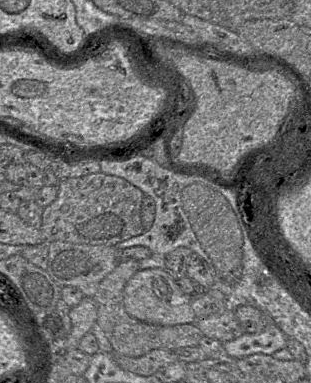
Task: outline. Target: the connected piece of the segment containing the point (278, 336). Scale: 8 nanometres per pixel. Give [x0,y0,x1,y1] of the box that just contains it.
[222,316,294,360]

